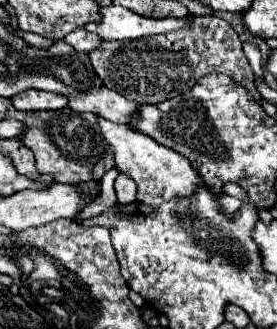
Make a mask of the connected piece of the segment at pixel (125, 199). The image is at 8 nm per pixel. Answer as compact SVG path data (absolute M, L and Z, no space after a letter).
M118 175L118 179L116 179L116 195L118 195L120 203L130 204L130 201L136 199L136 192L136 183L132 183L132 179L128 179L128 175Z

